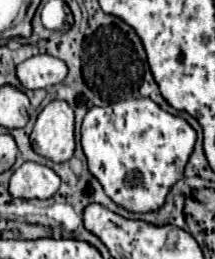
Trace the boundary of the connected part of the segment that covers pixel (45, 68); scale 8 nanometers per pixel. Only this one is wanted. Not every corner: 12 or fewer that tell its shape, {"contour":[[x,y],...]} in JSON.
{"contour":[[35,55],[17,67],[27,89],[61,83],[65,61]]}

